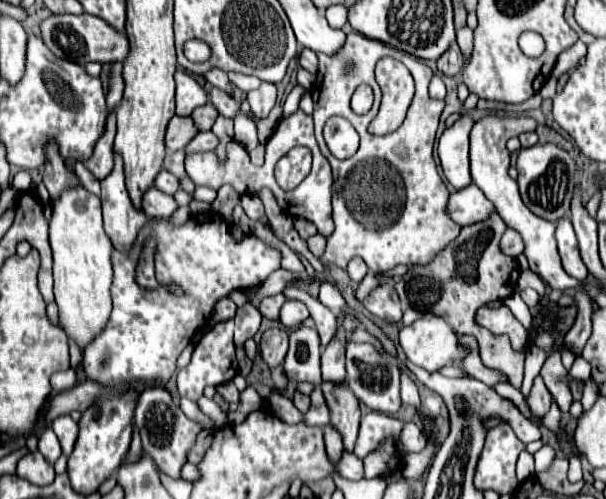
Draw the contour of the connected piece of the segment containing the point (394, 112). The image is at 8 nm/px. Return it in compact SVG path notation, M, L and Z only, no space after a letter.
M395 58L379 60L375 66L375 76L381 86L383 100L379 114L369 124L369 132L375 136L385 136L403 124L405 112L415 96L415 86L411 72Z

